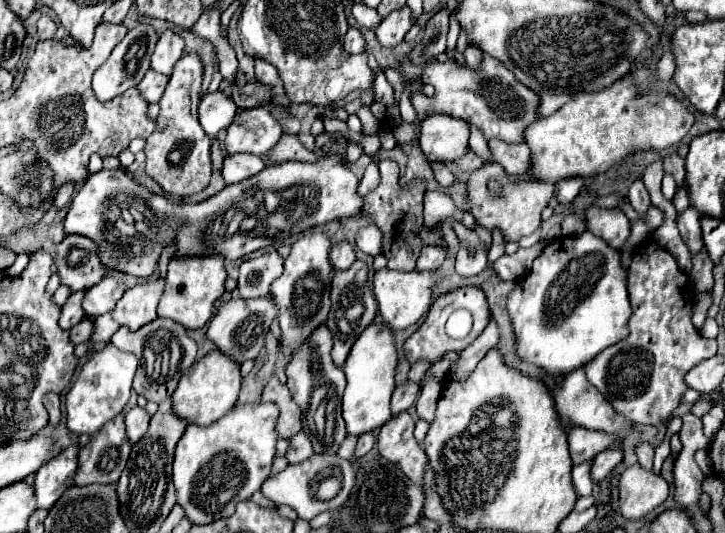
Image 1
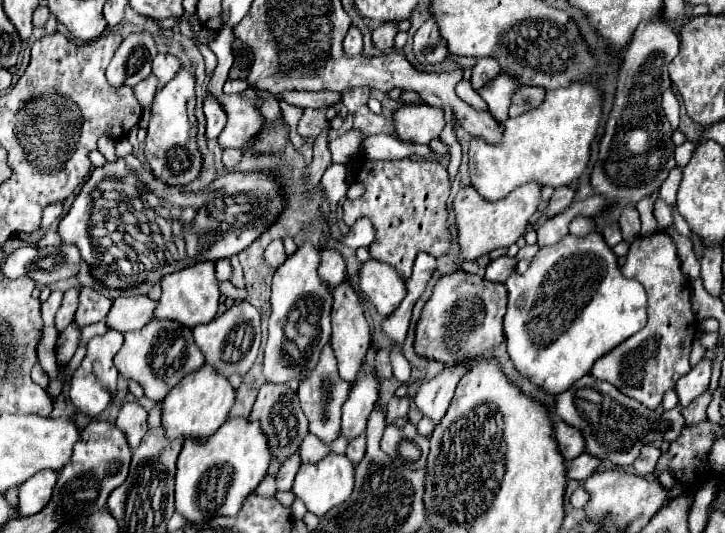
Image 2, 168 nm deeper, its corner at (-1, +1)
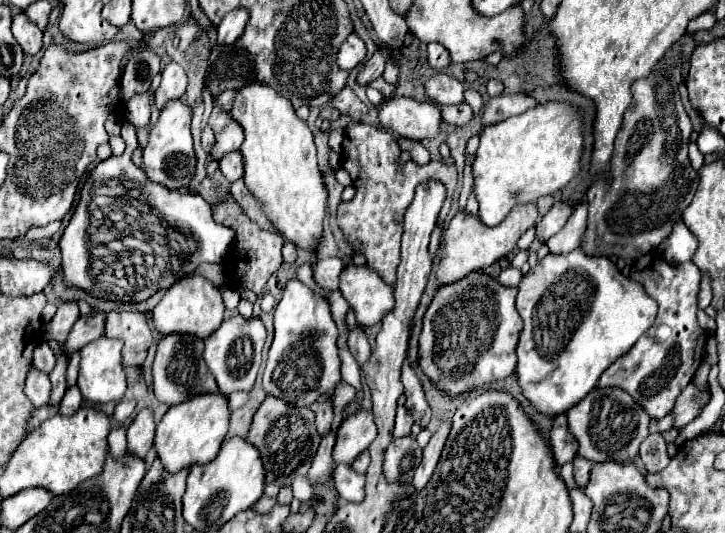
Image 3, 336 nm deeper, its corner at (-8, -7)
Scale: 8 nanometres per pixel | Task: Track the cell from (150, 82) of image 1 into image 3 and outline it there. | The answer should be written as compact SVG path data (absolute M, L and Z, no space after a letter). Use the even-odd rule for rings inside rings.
M138 94L126 102L126 120L136 128L146 128L150 124L150 96Z

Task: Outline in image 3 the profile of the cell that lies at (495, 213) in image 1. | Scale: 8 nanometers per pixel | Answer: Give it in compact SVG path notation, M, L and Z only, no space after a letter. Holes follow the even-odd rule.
M518 206L510 212L510 216L506 216L504 222L500 222L498 226L490 228L486 224L482 224L478 218L466 214L466 212L458 212L448 228L444 230L444 250L442 250L442 260L436 272L436 278L440 284L452 284L460 278L464 278L466 274L474 272L474 270L484 270L490 264L498 262L500 258L504 258L518 242L518 238L530 228L534 226L534 222L538 220L538 212L536 206Z

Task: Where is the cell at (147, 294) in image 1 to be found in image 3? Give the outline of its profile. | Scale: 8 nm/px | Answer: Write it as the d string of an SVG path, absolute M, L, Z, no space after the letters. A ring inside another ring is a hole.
M110 312L106 316L106 330L104 336L108 338L118 338L124 342L122 346L122 364L130 368L140 368L148 356L148 348L152 344L152 332L148 326L148 320L140 312Z

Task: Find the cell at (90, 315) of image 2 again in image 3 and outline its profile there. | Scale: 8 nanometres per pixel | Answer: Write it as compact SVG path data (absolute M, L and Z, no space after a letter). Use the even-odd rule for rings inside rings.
M92 310L90 316L80 316L76 320L76 324L72 326L68 338L62 344L62 350L66 356L78 352L80 348L84 348L86 344L94 342L96 338L100 338L104 334L104 314L98 310Z

